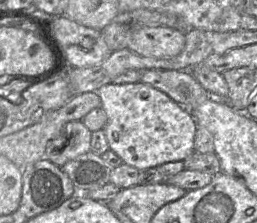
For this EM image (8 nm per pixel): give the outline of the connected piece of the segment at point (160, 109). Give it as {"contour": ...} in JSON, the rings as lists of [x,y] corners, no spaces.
{"contour":[[[142,82],[124,84],[106,84],[97,91],[101,99],[100,107],[107,116],[103,128],[109,149],[117,154],[123,163],[143,171],[162,164],[183,161],[194,150],[197,122],[189,109],[173,101],[164,92]]]}

